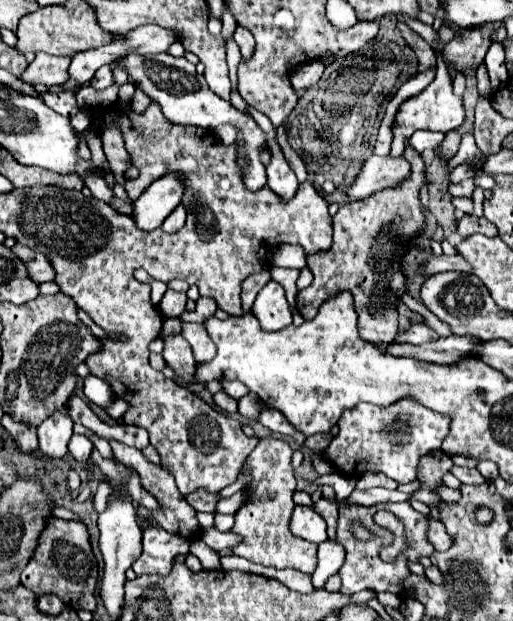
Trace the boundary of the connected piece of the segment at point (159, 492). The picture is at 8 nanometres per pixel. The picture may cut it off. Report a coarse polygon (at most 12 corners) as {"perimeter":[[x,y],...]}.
{"perimeter":[[112,442],[122,464],[132,464],[160,510],[136,508],[140,528],[190,540],[202,530],[196,510],[174,476],[140,450]]}

